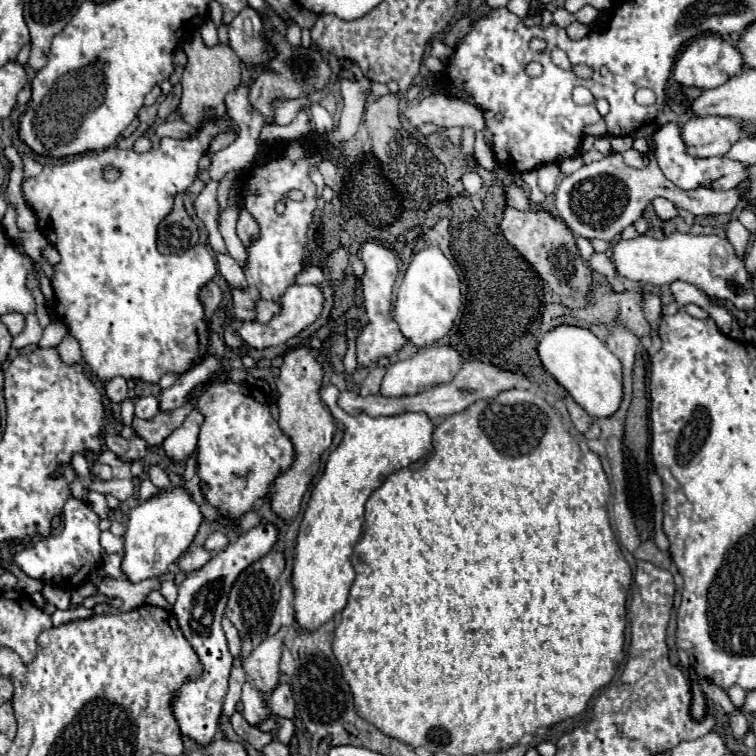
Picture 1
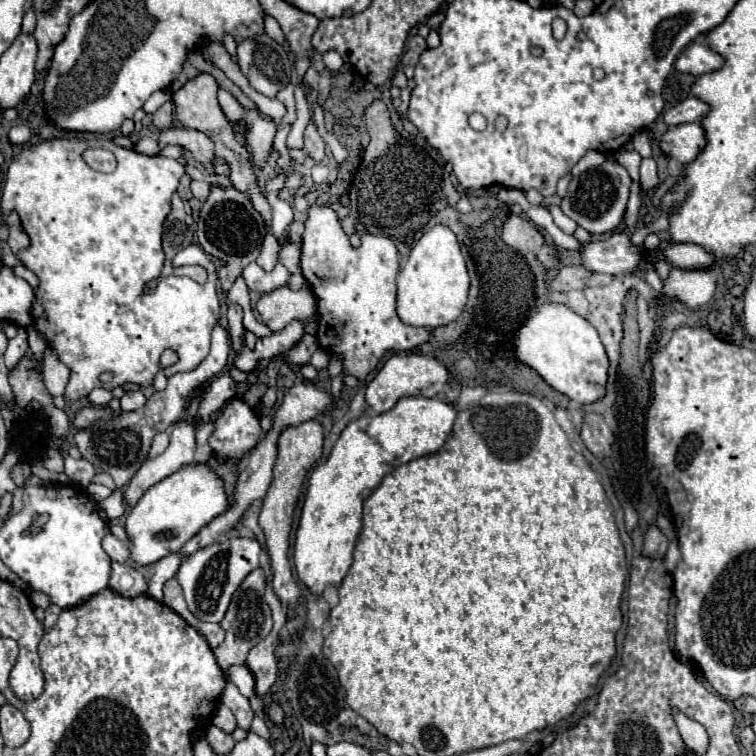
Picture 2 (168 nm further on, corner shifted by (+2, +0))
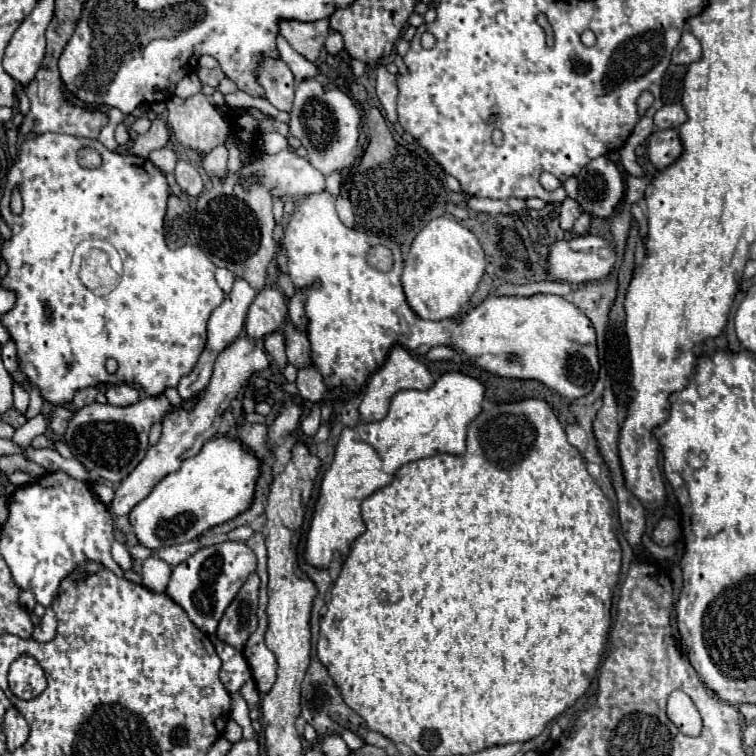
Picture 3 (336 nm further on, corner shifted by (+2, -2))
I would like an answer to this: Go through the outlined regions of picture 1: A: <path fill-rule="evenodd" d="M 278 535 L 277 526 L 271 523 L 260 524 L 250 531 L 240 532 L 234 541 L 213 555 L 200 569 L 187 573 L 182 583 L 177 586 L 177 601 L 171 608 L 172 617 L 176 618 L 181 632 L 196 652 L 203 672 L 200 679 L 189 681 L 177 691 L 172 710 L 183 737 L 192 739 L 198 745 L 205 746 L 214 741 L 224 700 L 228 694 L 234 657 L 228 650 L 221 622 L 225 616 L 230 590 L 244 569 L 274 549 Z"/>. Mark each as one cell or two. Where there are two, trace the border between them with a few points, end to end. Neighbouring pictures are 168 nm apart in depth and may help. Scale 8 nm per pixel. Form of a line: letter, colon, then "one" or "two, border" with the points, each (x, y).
A: one

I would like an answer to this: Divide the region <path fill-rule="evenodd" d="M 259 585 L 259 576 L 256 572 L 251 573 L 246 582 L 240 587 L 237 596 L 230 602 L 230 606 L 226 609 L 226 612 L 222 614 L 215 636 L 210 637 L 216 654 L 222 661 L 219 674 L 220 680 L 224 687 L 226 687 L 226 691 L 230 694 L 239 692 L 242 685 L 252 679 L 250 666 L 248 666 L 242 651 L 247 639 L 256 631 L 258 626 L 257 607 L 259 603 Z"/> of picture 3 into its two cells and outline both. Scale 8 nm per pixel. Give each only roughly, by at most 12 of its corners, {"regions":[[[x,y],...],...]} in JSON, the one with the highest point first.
{"regions":[[[251,573],[215,636],[238,651],[258,626],[259,576]],[[210,638],[222,661],[220,680],[228,693],[252,679],[242,651]]]}

